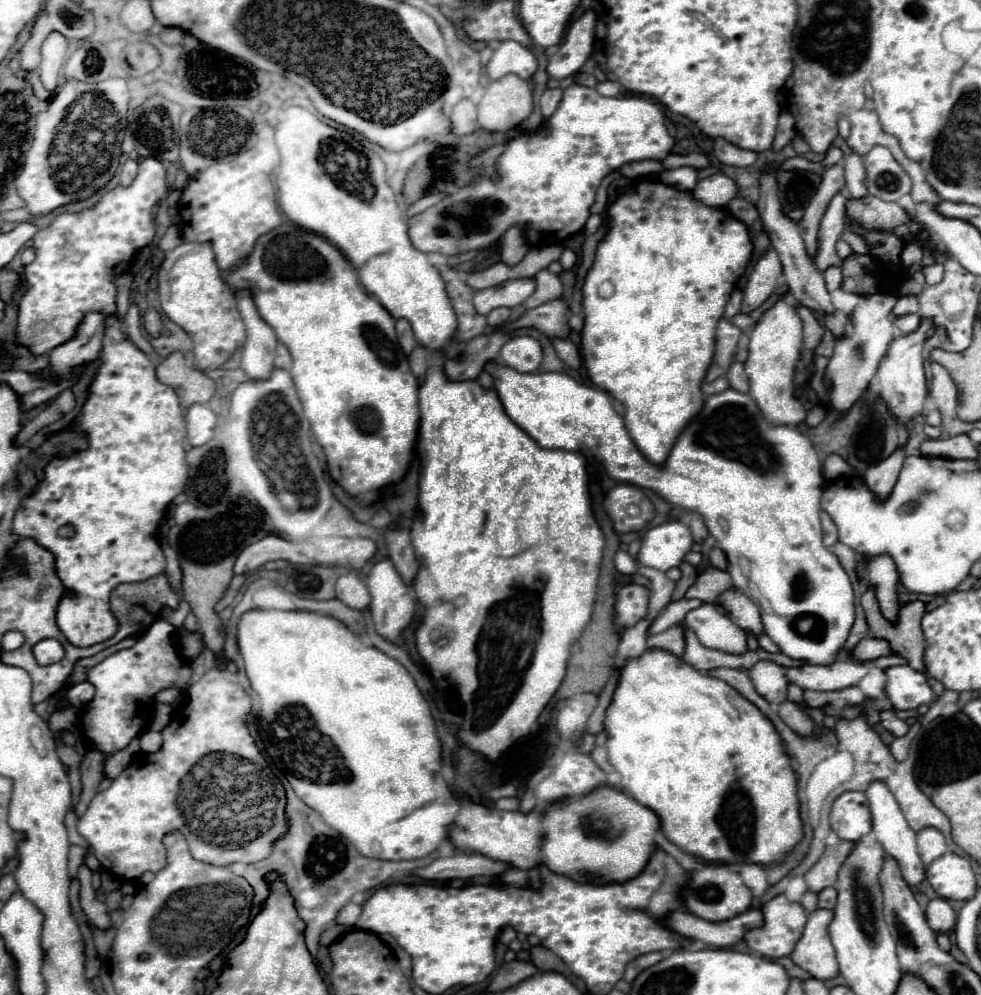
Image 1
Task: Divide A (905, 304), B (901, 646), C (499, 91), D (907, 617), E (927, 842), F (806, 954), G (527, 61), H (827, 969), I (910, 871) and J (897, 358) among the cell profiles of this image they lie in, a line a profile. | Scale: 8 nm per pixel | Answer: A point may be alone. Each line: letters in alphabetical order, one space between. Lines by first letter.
A
B D
C
E
F H
G
I
J

